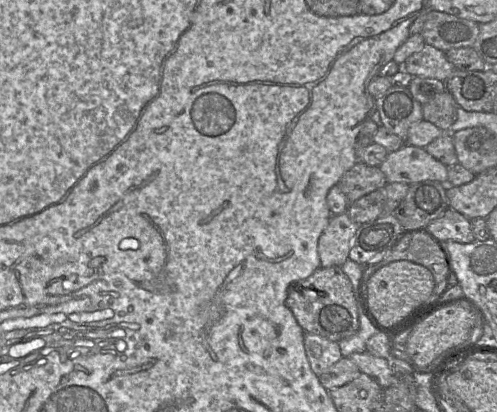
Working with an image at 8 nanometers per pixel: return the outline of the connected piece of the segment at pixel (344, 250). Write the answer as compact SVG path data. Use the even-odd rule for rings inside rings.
M346 212L331 216L318 240L320 267L342 266L349 259L358 227Z

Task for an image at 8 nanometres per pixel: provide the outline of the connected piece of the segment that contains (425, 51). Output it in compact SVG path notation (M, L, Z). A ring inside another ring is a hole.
M425 43L420 51L408 57L402 69L413 76L432 77L445 82L456 67L447 59L444 51Z

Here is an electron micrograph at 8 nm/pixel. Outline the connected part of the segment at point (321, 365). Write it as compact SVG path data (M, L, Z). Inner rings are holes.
M304 332L303 342L311 369L318 377L343 357L339 342L310 332Z

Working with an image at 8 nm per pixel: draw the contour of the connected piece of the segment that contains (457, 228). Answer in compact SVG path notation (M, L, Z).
M448 208L427 228L439 241L472 243L476 240L471 229L470 219L452 208Z

